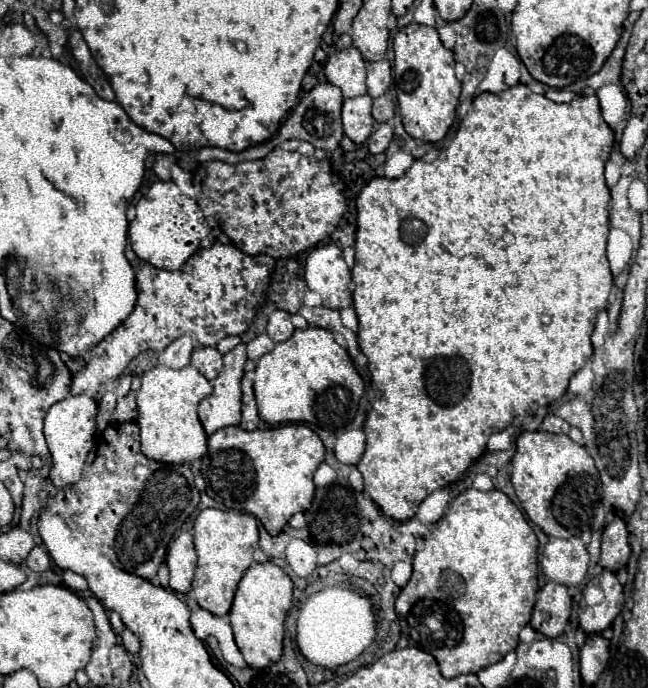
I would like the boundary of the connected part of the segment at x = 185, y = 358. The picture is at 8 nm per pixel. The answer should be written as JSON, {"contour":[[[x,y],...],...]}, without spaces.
{"contour":[[[187,334],[175,338],[175,342],[171,342],[163,352],[159,352],[161,364],[169,366],[169,368],[185,368],[191,364],[191,352],[195,348],[195,340]]]}

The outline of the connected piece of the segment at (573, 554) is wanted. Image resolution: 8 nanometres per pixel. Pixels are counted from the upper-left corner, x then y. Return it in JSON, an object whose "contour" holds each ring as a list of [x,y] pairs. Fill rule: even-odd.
{"contour":[[[579,536],[573,538],[549,538],[543,546],[541,568],[547,578],[561,584],[579,584],[585,578],[589,552]]]}

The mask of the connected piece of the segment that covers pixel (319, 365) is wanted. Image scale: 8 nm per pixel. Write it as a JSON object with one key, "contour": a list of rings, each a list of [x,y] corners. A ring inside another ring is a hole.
{"contour":[[[317,326],[295,330],[293,336],[257,360],[253,376],[257,412],[276,426],[282,423],[306,423],[331,432],[349,428],[357,402],[364,394],[364,382],[349,362],[345,350],[331,338],[331,332]]]}

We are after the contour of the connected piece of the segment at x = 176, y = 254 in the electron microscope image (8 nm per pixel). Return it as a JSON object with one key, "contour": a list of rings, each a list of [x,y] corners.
{"contour":[[[171,180],[151,184],[145,198],[137,200],[135,218],[129,222],[129,246],[137,258],[161,270],[177,270],[207,236],[205,216],[193,198],[183,196]]]}

